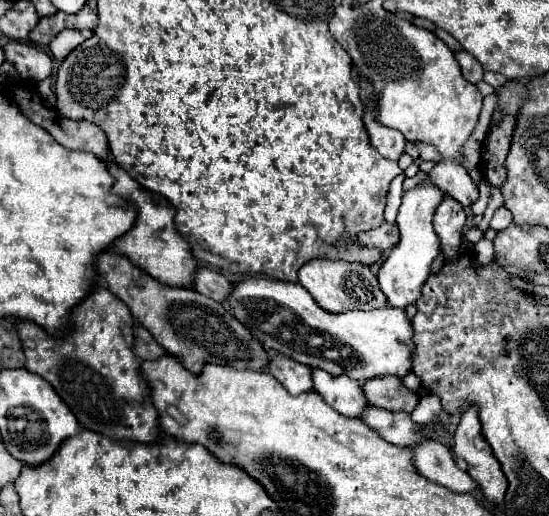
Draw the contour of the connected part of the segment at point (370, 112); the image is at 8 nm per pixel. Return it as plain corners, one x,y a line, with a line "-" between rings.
359,76
359,82
361,82
359,96
361,96
363,106
365,106
363,122
365,122
365,128
367,128
371,146
377,148
385,158
399,160
399,156
401,156
403,150
405,150
405,142
407,142
405,136
403,136
399,130
393,130
393,128
383,126
383,124
377,120
375,92
373,92
373,88
371,88
371,82
369,82
367,78
363,78
363,76

